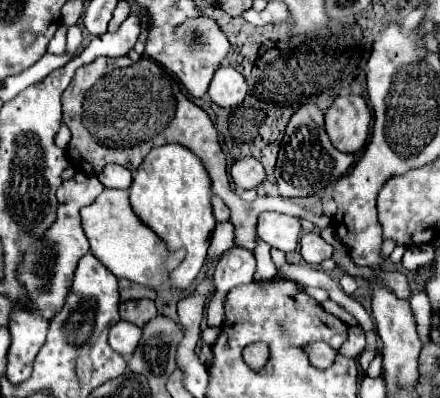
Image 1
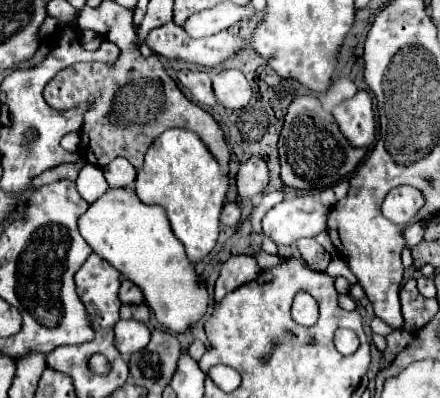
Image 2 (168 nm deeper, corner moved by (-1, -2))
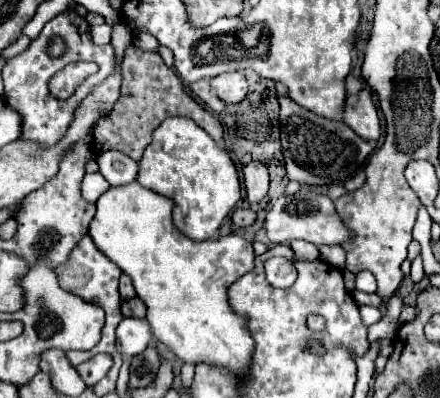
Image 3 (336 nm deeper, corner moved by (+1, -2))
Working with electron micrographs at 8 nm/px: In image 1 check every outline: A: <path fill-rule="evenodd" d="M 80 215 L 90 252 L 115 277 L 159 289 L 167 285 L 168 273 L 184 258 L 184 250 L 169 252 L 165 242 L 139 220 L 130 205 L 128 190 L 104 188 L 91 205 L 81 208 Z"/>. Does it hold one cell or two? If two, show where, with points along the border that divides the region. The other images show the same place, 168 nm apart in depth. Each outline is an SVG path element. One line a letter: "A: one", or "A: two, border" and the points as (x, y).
A: one

